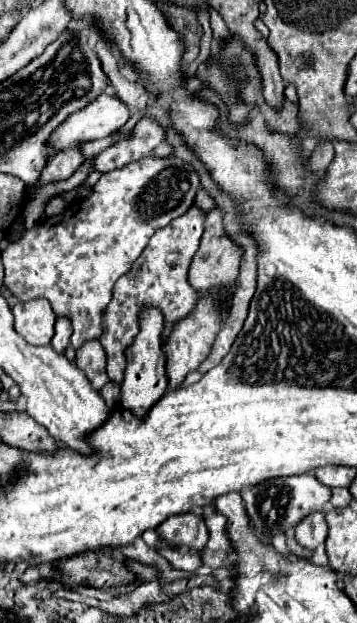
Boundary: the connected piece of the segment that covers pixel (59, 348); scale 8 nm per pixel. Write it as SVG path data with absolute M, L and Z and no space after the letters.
M58 318L56 320L56 332L52 338L52 348L60 354L64 354L64 350L70 346L70 322L66 318Z

